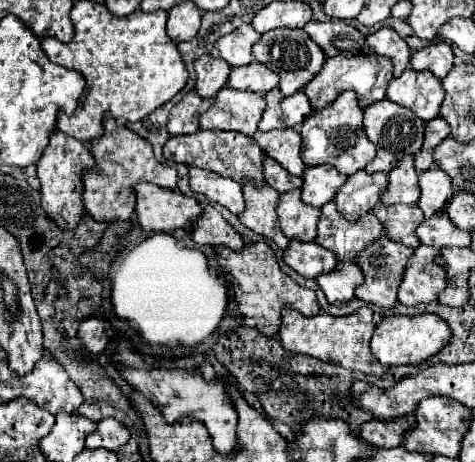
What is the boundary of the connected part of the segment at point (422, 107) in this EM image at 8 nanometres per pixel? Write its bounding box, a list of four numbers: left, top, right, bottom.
[388,69,444,121]

